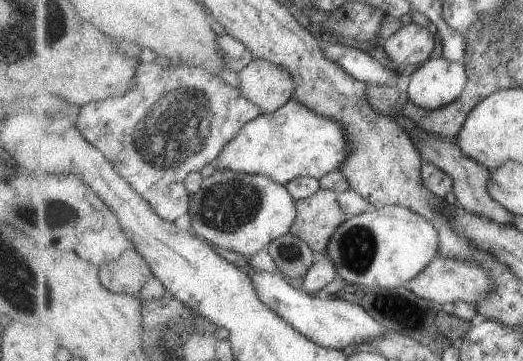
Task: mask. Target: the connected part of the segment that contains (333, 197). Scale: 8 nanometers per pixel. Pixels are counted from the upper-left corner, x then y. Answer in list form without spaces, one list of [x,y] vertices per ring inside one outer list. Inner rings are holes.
[[[321,187],[312,197],[296,200],[298,217],[296,217],[290,232],[306,241],[314,251],[325,252],[328,249],[328,243],[330,243],[332,235],[336,233],[336,229],[347,220],[344,209],[338,201],[338,196],[339,194],[335,191]]]

